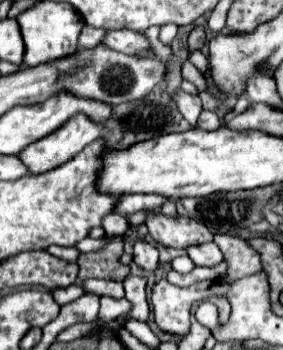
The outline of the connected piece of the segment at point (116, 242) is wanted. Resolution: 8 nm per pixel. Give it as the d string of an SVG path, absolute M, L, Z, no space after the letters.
M104 234L104 238L108 238L108 244L96 252L86 252L78 256L78 266L80 266L80 280L88 280L88 278L108 278L108 280L124 280L130 274L130 268L120 264L120 256L122 256L122 246L124 246L124 238L122 236L108 236Z

